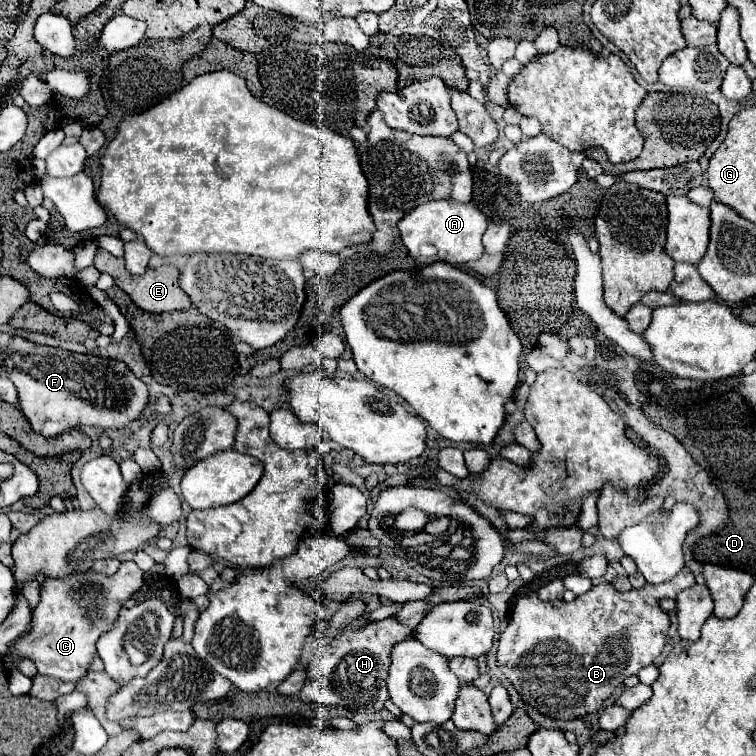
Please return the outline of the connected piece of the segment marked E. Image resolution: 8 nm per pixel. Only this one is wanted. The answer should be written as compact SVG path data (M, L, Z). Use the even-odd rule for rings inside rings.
M97 250L95 254L95 262L93 266L99 272L107 272L115 278L115 284L125 290L131 300L145 312L153 312L153 314L163 314L163 312L175 312L175 310L187 310L193 302L189 300L189 296L183 292L183 288L179 286L179 270L173 266L161 266L155 270L147 270L143 276L133 276L125 270L125 262L123 258L115 258L113 254L109 254L107 250Z

